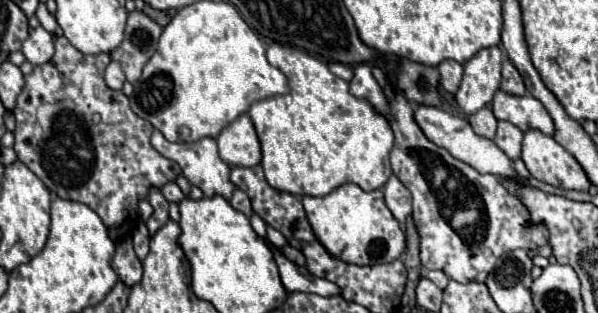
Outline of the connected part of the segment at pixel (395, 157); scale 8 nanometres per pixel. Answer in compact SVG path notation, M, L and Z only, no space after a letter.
M373 65L373 75L385 91L393 117L395 145L391 149L391 167L399 181L413 195L413 221L421 237L421 265L443 271L459 283L485 283L499 255L513 249L533 249L547 243L547 229L525 227L527 209L507 193L497 175L483 175L471 165L455 159L449 151L431 143L413 119L413 105L395 89L383 69Z

